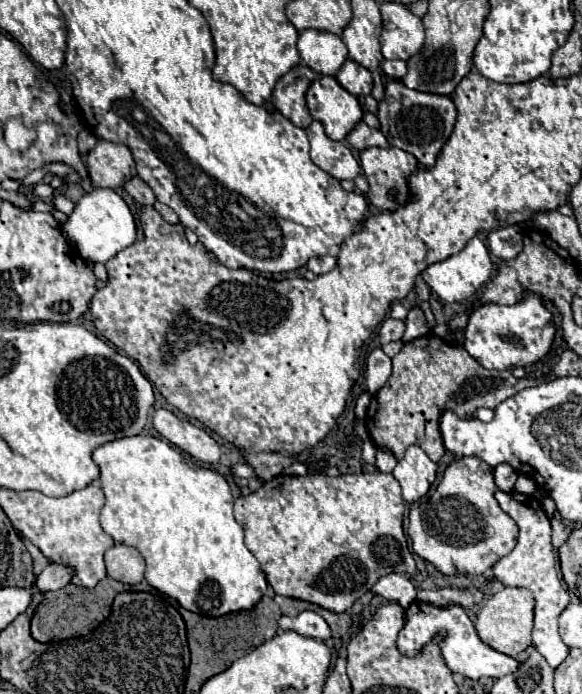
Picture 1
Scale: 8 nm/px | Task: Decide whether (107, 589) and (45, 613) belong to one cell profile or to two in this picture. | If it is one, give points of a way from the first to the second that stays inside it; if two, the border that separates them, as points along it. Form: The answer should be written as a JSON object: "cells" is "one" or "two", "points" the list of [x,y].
{"cells":"one","points":[[76,600]]}

